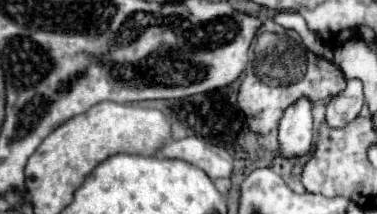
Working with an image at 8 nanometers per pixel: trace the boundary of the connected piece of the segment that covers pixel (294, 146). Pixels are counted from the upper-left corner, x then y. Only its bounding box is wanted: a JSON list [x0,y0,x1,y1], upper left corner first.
[278,97,312,157]

